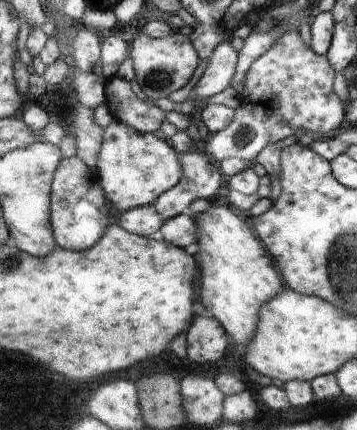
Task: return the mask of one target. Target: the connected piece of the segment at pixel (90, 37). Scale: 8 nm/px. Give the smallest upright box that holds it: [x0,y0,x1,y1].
[71,26,103,70]

